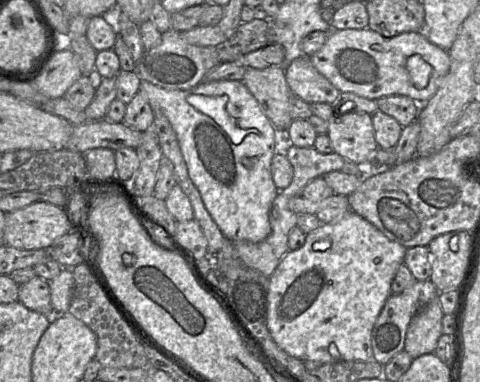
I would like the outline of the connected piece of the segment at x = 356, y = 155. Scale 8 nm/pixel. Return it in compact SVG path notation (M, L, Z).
M339 99L333 107L327 136L334 152L355 164L367 164L379 148L372 115L364 112L341 112Z

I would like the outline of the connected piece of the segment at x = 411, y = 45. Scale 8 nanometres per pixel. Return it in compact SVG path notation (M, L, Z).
M369 28L331 30L322 48L309 58L313 66L340 92L354 93L371 100L404 95L419 105L426 103L436 93L440 80L450 68L448 51L430 42L424 32L405 32L386 38Z

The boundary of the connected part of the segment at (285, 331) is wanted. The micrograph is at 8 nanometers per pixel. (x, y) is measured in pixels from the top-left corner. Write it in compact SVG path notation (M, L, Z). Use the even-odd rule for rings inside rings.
M352 210L337 221L329 224L322 223L316 230L306 235L305 243L300 249L295 251L289 250L284 255L269 278L267 328L274 342L288 355L302 361L309 360L321 363L375 361L371 345L372 329L387 299L392 295L391 284L399 267L404 263L406 251L407 249L404 246L388 239L373 224Z

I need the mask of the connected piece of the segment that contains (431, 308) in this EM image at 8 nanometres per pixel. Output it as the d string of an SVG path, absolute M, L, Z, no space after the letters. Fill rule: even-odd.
M439 295L421 309L411 320L404 344L404 350L413 358L434 353L442 332L444 313Z

